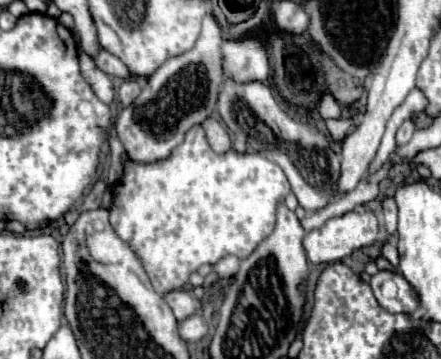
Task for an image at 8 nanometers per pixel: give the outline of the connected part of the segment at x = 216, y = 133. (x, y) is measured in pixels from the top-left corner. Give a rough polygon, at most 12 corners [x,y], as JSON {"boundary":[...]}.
{"boundary":[[216,118],[200,126],[214,152],[232,150],[228,132]]}

